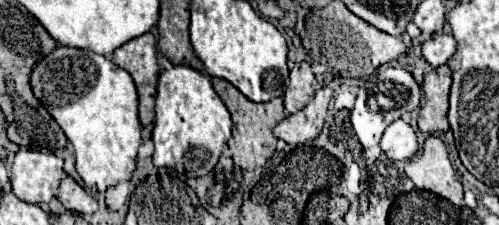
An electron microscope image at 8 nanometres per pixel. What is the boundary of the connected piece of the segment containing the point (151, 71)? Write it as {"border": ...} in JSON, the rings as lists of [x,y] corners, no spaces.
{"border":[[[147,32],[119,46],[113,52],[113,62],[125,68],[135,80],[135,86],[139,92],[139,120],[143,126],[151,124],[155,118],[153,106],[155,106],[155,86],[157,86],[157,74],[159,74],[153,34]]]}

